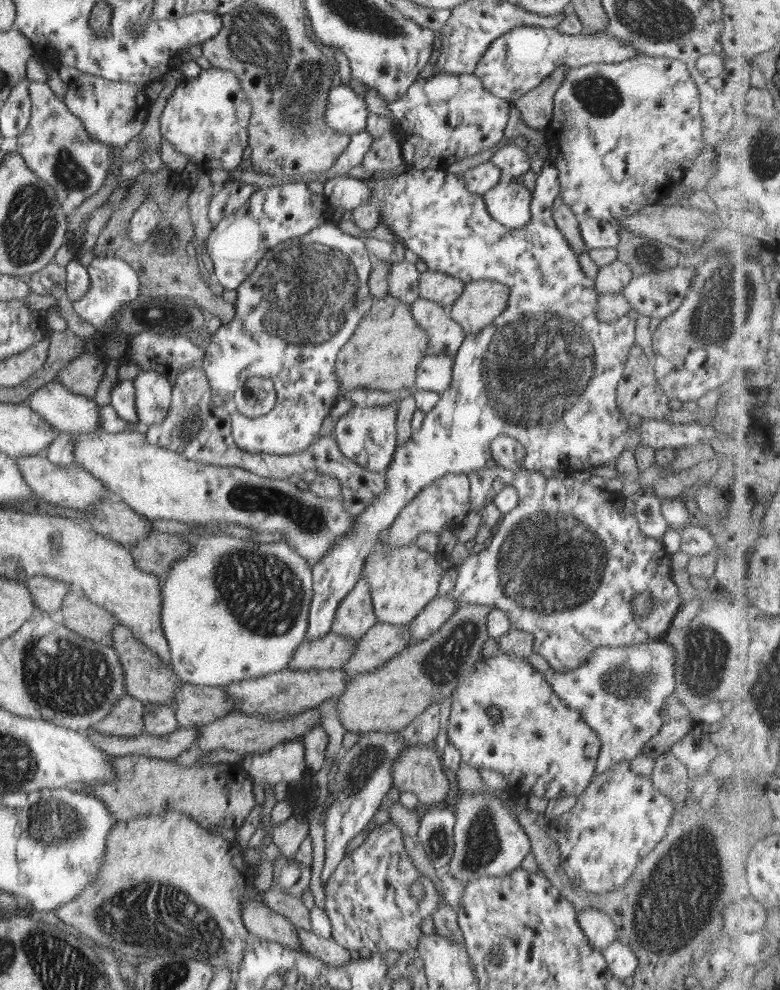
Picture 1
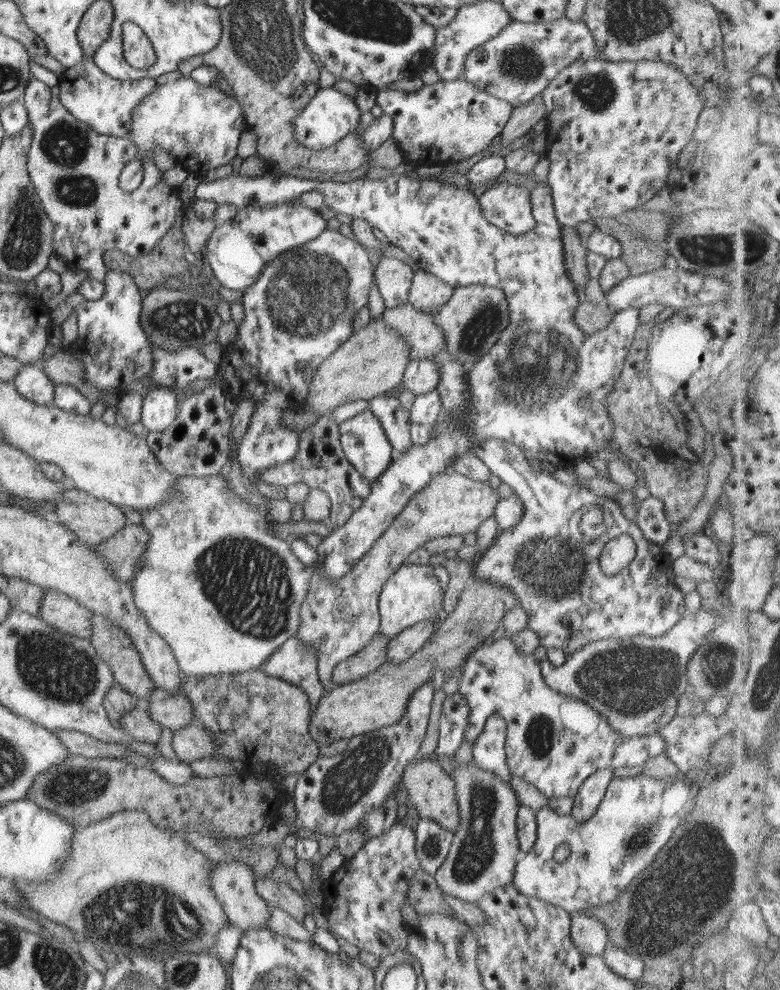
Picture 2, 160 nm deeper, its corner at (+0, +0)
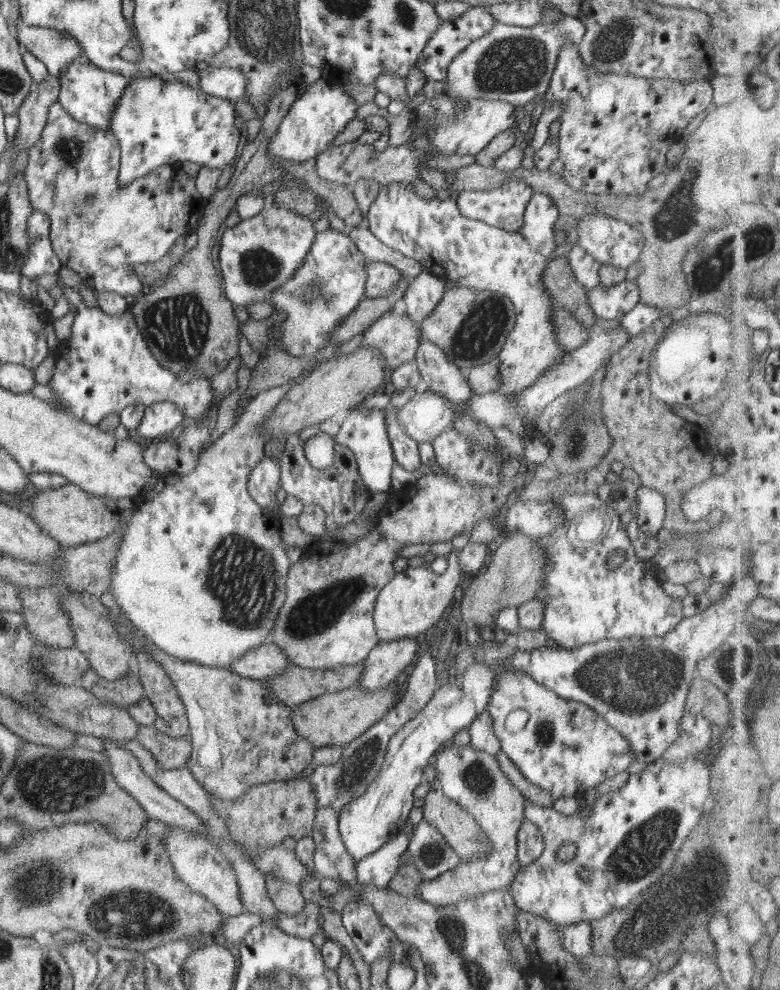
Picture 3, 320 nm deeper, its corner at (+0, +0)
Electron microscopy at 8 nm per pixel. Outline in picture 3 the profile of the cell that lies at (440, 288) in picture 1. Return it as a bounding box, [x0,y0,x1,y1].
[403,270,444,323]

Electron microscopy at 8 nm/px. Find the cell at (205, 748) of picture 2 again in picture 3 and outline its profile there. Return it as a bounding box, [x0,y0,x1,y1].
[134,724,192,770]

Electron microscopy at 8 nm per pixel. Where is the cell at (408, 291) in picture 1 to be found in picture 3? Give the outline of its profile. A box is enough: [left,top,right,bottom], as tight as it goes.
[366,262,402,300]

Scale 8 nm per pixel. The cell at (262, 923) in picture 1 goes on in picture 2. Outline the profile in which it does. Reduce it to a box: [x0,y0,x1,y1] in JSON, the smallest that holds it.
[209,862,270,931]

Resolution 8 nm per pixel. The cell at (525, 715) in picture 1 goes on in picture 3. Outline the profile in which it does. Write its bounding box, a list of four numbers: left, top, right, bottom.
[466,608,638,800]

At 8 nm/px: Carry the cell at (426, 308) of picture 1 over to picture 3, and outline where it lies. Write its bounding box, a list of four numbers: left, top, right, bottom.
[362,313,422,369]

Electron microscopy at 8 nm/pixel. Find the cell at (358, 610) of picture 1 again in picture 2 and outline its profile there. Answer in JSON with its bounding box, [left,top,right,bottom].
[295,468,500,693]

